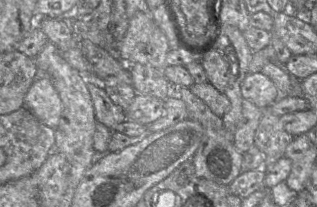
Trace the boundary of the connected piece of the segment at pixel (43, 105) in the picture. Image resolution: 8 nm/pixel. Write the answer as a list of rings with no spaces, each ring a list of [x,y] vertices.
[[[39,77],[31,85],[24,106],[42,124],[56,129],[62,114],[62,102],[49,77]]]

